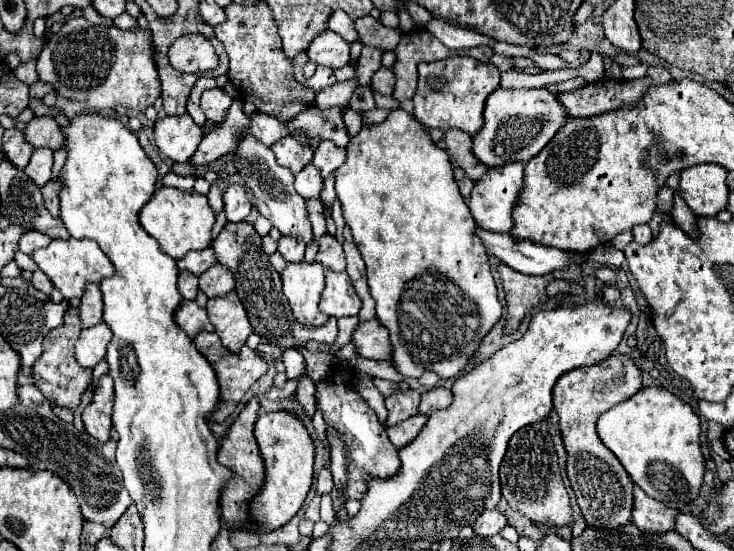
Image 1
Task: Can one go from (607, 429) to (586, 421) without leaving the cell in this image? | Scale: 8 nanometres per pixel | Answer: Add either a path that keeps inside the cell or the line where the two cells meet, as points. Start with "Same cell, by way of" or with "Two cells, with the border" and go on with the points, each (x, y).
Two cells, with the border (623, 466), (617, 459), (617, 456), (600, 440), (596, 426), (604, 412), (617, 406), (620, 402), (631, 398)

